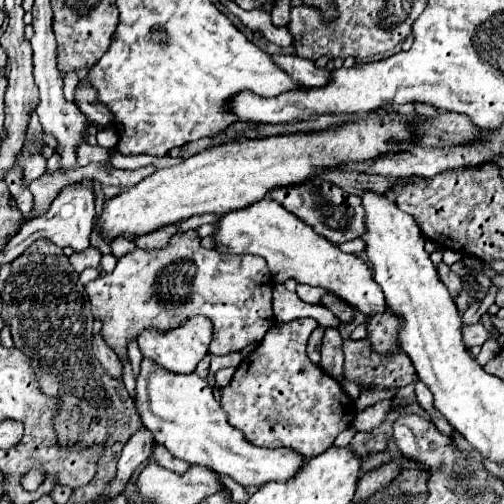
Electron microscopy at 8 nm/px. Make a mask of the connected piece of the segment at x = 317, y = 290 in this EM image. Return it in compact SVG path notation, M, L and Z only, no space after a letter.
M298 284L296 293L304 302L318 304L321 297L328 292L321 287L312 287L306 284Z

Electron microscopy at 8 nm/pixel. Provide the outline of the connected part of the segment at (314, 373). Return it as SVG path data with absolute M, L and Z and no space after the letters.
M297 318L291 322L275 322L273 328L265 334L255 352L251 352L239 366L233 380L221 390L221 408L229 416L229 424L245 434L255 446L265 448L295 448L305 456L317 456L329 450L345 428L351 426L355 418L355 404L345 394L341 384L325 374L317 364L313 364L307 356L307 340L311 332L317 328L315 318Z

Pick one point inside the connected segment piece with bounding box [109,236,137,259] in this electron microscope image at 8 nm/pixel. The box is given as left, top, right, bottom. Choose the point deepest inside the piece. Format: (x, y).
(120, 246)

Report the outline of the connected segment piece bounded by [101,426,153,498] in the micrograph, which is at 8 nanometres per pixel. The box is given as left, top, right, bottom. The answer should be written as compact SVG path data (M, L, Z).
M141 426L131 438L129 442L123 446L121 458L117 462L117 476L115 480L105 488L105 492L101 496L105 498L113 498L117 494L123 492L125 482L131 478L131 474L135 472L135 468L139 464L143 464L153 448L153 432L149 432L145 426Z

